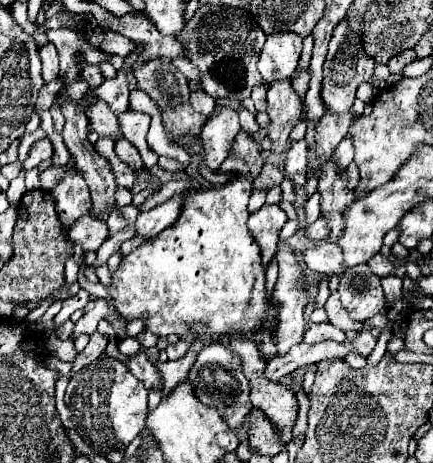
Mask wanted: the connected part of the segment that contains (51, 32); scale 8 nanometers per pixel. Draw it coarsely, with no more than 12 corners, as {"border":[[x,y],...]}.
{"border":[[68,28],[48,29],[46,35],[59,55],[60,75],[78,79],[75,55],[89,63],[105,57],[84,36]]}

